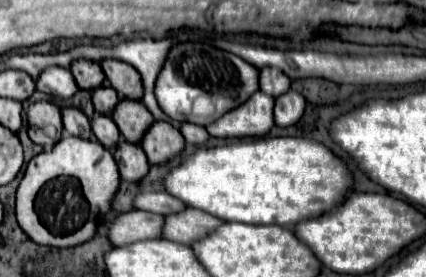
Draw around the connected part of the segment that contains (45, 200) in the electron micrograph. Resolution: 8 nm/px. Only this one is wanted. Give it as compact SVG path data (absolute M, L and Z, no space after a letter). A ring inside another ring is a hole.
M64 135L52 153L36 155L20 181L16 193L16 217L24 233L42 245L70 247L78 241L88 241L96 231L96 219L110 209L110 201L118 189L120 173L112 153L94 139ZM58 177L72 177L80 183L80 193L64 193L58 187L48 187Z

